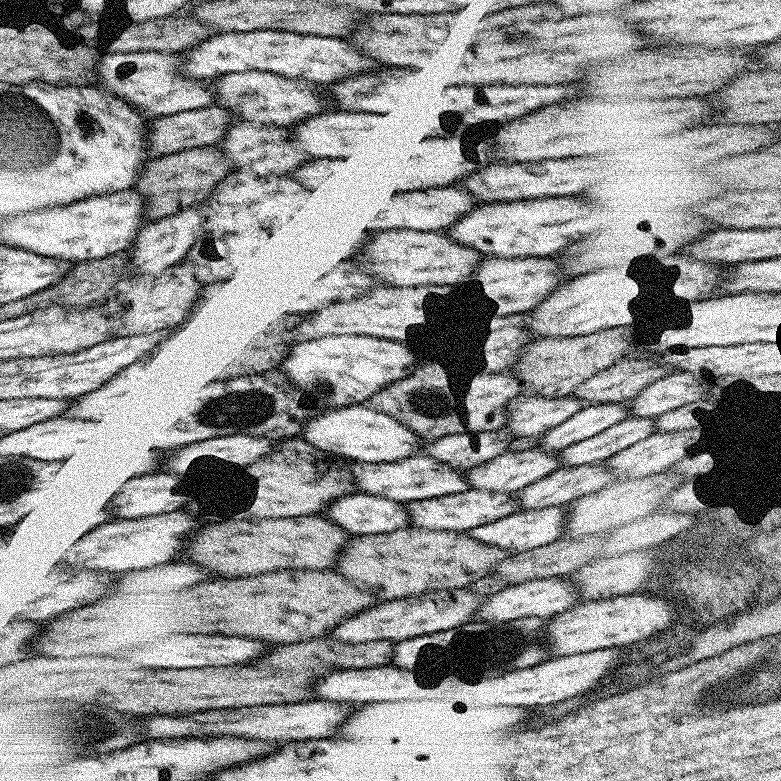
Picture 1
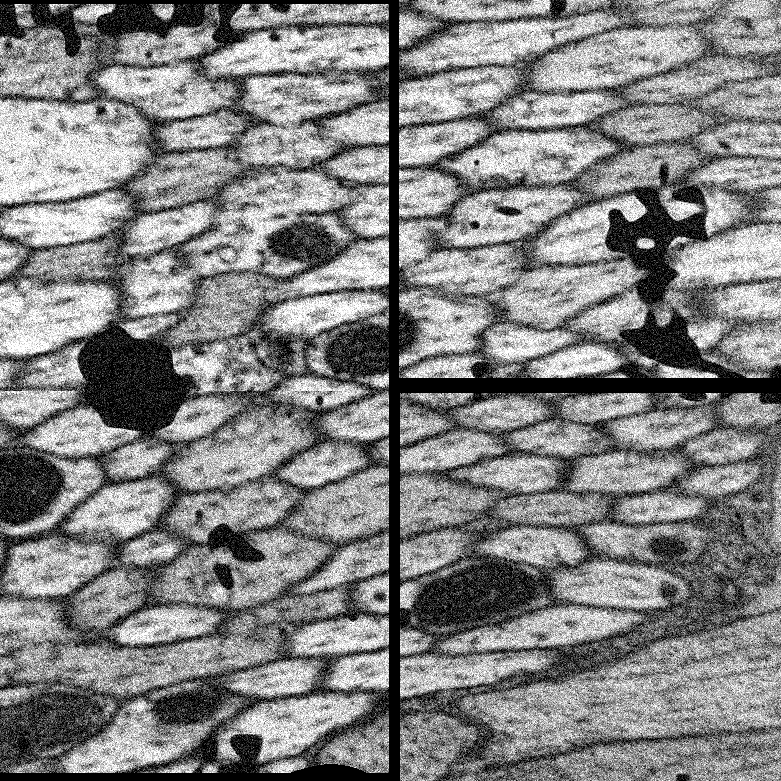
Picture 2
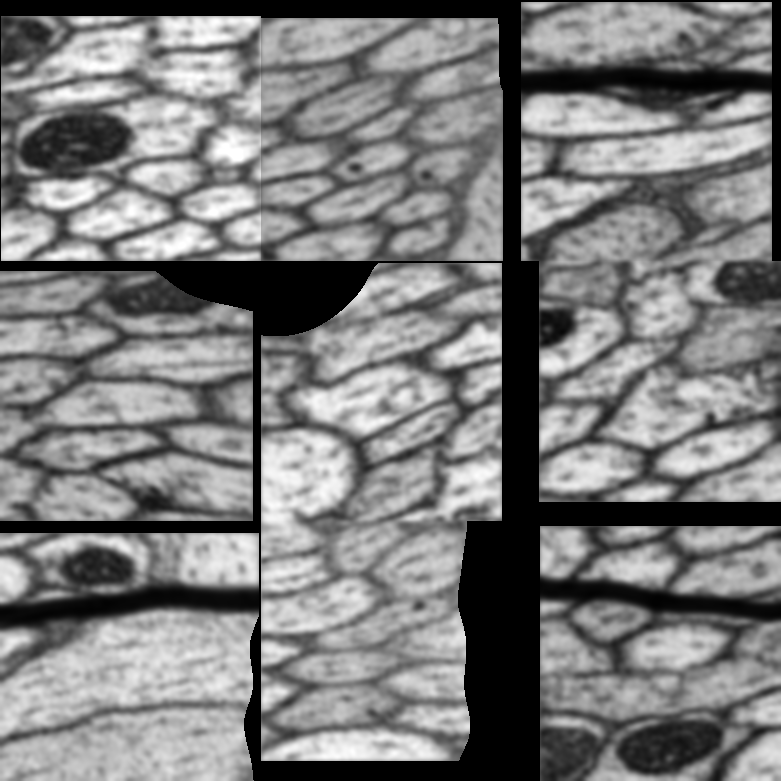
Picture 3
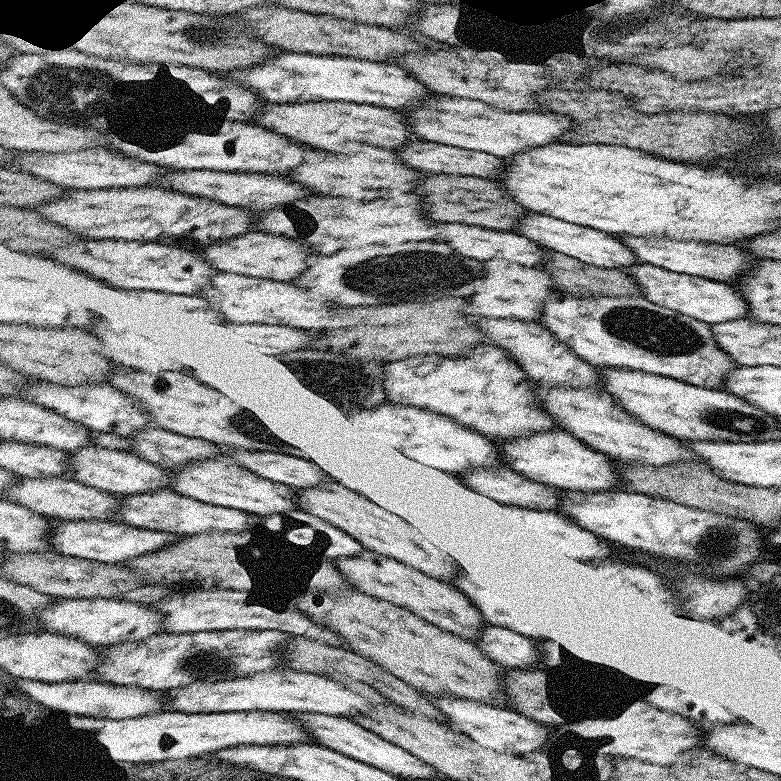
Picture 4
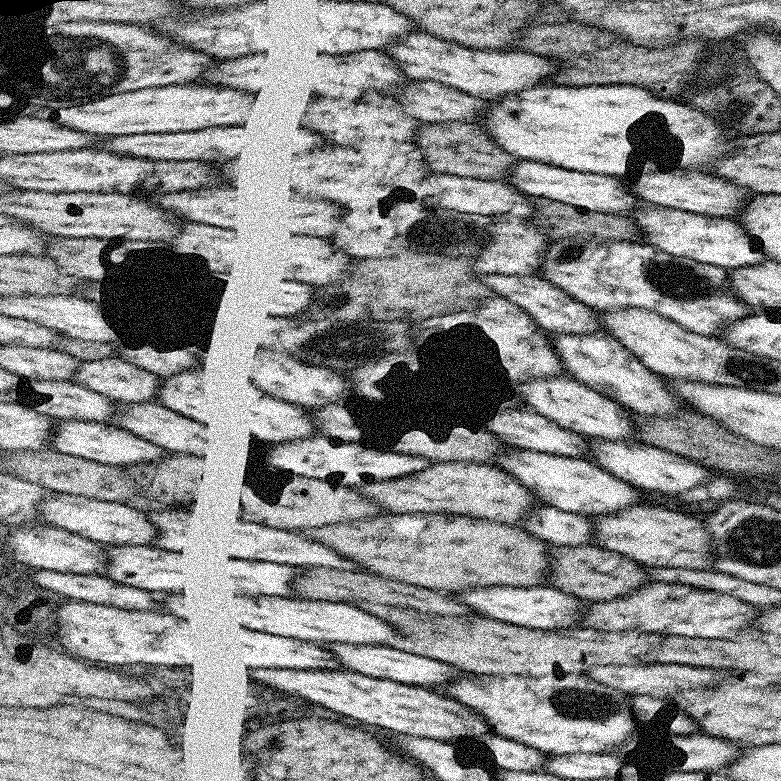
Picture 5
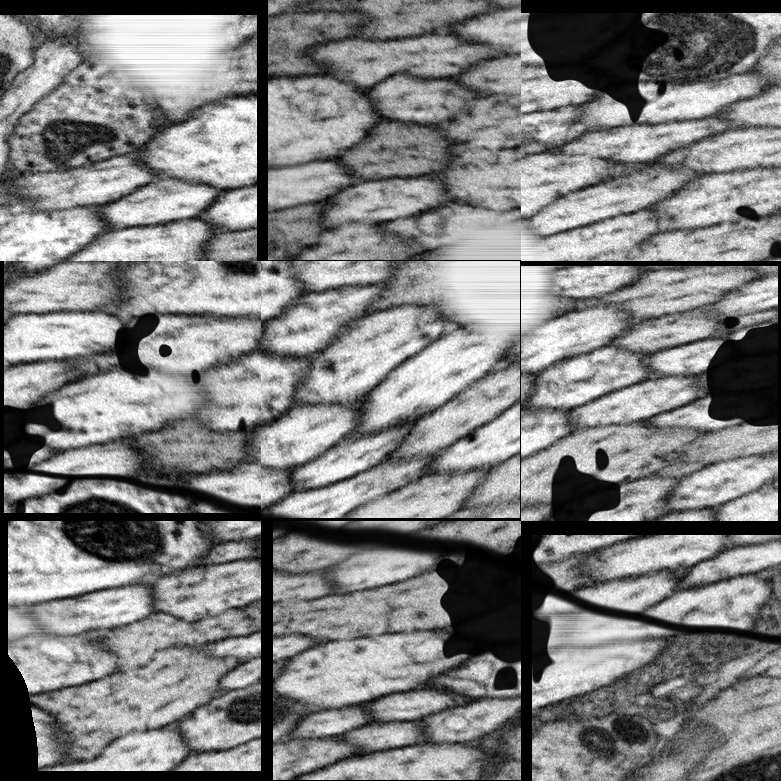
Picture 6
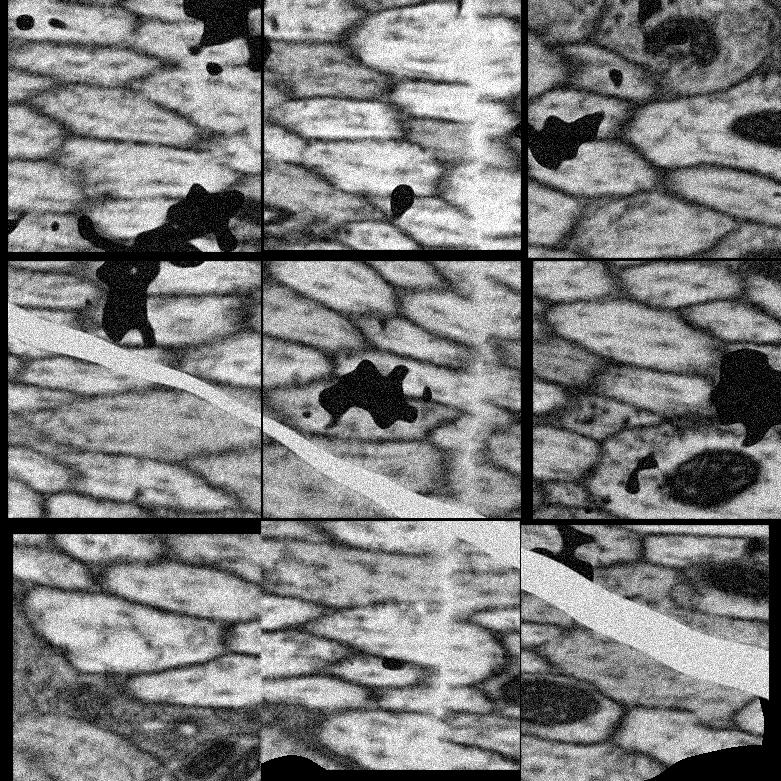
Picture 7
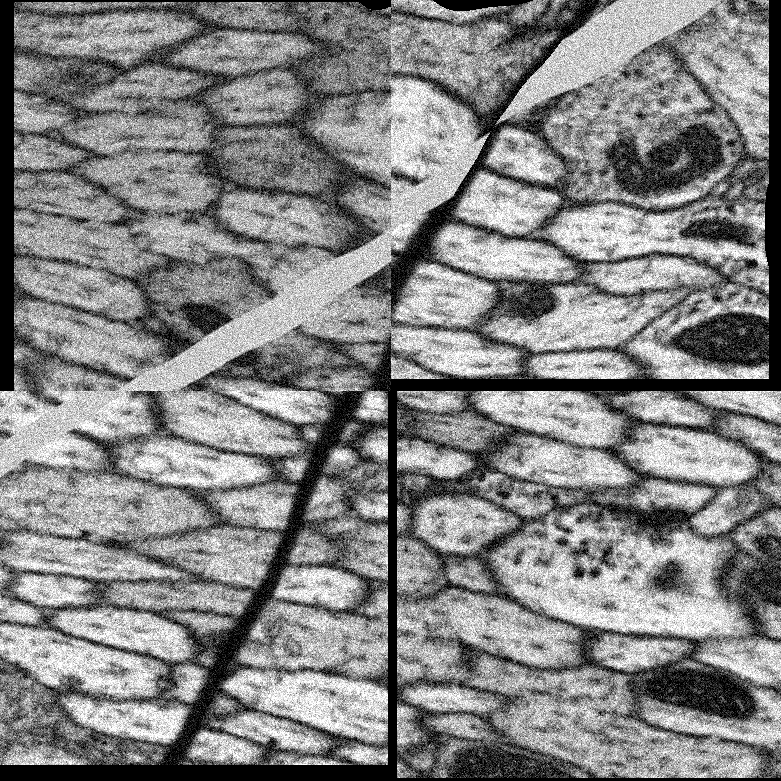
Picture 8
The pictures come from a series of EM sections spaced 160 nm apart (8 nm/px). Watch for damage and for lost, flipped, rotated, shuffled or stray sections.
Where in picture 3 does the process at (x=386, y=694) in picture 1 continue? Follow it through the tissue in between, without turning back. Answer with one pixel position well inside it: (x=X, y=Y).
(x=547, y=114)

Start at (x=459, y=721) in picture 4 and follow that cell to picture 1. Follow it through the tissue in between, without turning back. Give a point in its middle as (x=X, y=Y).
(x=187, y=651)

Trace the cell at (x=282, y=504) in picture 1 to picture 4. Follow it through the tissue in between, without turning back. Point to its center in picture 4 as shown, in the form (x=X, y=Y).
(x=375, y=528)

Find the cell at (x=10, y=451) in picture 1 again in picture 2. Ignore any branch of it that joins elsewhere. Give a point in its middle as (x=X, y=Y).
(x=85, y=432)

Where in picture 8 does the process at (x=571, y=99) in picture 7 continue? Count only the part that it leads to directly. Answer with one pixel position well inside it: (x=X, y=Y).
(x=485, y=200)

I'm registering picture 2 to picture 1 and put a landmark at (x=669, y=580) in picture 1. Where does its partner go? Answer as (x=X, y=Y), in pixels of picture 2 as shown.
(x=639, y=560)

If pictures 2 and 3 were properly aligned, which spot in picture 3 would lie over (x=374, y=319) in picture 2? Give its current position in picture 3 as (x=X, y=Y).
(x=59, y=116)

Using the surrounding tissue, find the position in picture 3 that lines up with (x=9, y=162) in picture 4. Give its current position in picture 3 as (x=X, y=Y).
(x=371, y=639)

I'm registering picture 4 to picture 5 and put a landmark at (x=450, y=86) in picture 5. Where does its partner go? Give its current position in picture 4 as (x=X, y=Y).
(x=414, y=134)

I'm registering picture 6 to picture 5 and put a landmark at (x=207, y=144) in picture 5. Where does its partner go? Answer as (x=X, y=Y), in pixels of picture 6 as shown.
(x=558, y=152)

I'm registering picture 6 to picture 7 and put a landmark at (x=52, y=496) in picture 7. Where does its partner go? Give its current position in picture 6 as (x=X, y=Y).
(x=737, y=501)

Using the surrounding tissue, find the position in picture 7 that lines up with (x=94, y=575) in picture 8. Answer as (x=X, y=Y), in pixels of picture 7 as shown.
(x=92, y=489)

